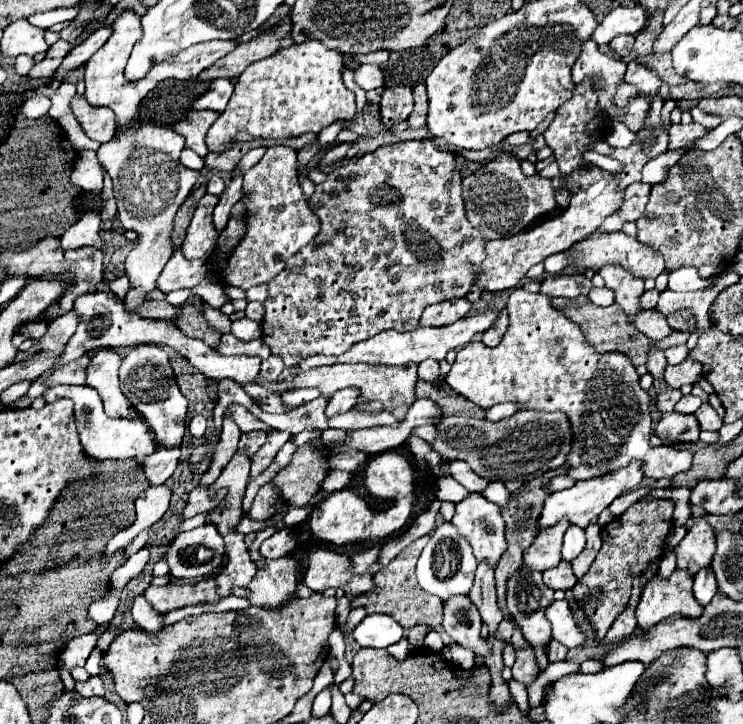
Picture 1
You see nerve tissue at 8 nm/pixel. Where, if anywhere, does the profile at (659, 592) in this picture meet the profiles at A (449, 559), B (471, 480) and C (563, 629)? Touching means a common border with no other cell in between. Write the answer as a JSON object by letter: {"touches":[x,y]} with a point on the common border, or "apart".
{"A":"apart","B":"apart","C":"apart"}

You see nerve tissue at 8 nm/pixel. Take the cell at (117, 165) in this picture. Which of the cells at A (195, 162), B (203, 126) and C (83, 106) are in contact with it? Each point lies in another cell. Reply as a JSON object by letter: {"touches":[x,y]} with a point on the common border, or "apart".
{"A":{"touches":[185,164]},"B":{"touches":[181,135]},"C":{"touches":[108,108]}}

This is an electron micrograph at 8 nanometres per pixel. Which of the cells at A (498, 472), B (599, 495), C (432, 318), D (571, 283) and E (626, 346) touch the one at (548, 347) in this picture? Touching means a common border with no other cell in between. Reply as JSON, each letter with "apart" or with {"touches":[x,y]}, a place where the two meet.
{"A":{"touches":[556,411]},"B":{"touches":[617,468]},"C":"apart","D":{"touches":[545,294]},"E":{"touches":[586,338]}}

